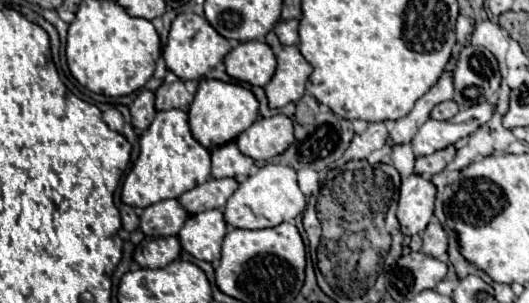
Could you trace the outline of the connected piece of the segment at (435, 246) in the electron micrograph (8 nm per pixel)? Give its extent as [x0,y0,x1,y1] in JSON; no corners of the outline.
[422,219,448,259]

